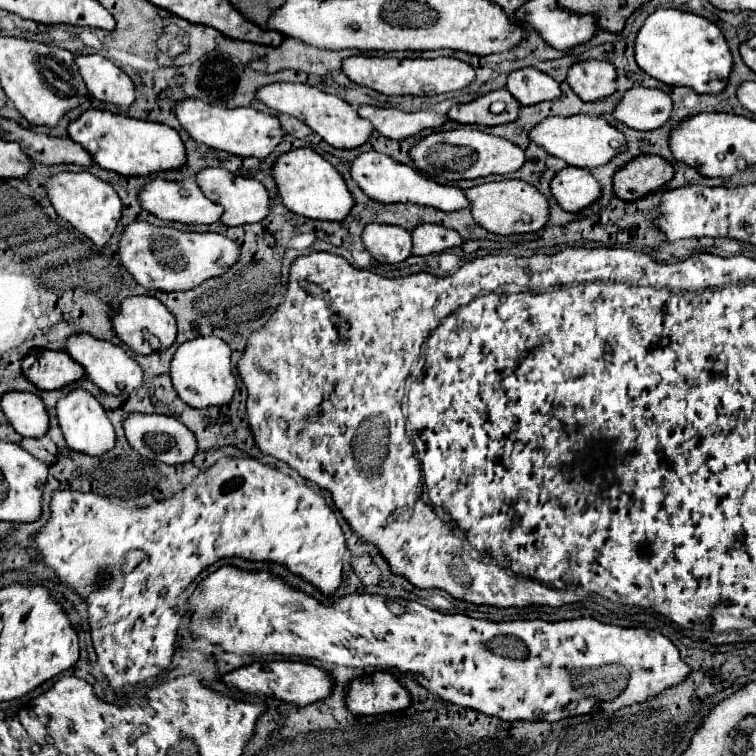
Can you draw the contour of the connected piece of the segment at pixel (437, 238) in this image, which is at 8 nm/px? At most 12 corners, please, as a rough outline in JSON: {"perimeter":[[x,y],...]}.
{"perimeter":[[441,225],[411,231],[413,255],[441,253],[463,239]]}

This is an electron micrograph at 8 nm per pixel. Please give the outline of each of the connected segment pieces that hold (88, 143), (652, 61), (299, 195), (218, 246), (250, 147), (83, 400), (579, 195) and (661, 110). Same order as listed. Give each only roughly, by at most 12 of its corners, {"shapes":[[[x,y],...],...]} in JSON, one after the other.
{"shapes":[[[89,109],[67,125],[95,165],[149,175],[185,165],[179,133]],[[659,9],[635,63],[665,85],[721,93],[733,67],[719,27]],[[311,147],[271,167],[281,203],[309,219],[341,221],[353,199]],[[147,221],[123,227],[119,257],[145,289],[219,277],[237,243]],[[183,99],[173,113],[193,141],[265,159],[279,119]],[[73,389],[55,405],[67,447],[101,455],[115,431],[101,403]],[[565,167],[549,183],[561,209],[577,213],[601,195],[585,167]],[[631,87],[611,115],[631,129],[667,123],[671,99]]]}

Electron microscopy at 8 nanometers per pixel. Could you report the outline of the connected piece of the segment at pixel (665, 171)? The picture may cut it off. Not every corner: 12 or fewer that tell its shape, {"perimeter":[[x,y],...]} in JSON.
{"perimeter":[[639,155],[613,175],[613,191],[635,201],[671,181],[659,155]]}

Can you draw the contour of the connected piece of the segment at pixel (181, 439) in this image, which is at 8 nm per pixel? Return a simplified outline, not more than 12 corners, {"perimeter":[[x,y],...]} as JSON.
{"perimeter":[[125,415],[123,431],[141,457],[191,461],[197,443],[169,415]]}

